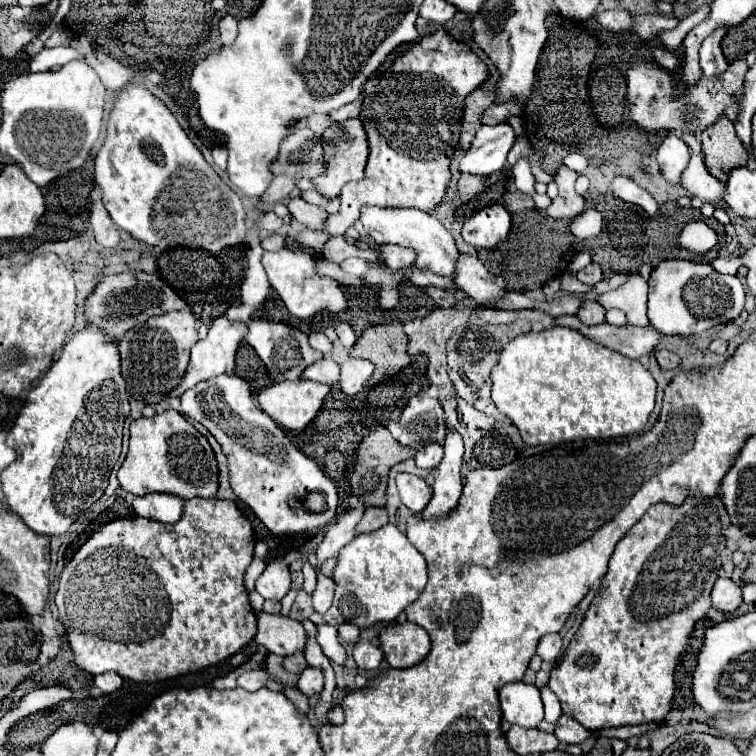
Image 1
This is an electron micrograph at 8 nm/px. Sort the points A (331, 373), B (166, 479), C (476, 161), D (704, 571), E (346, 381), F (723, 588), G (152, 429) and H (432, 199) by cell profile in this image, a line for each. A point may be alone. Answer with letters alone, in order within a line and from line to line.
A
B G
C
D
E
F
H

